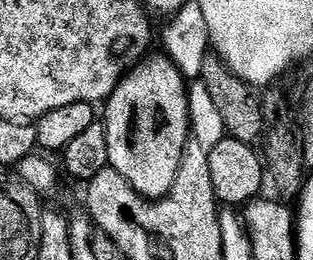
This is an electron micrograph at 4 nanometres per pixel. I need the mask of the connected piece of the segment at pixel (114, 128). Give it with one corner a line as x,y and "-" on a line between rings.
151,55
136,68
131,68
105,101
106,117
104,123
108,134
109,167
120,173
147,200
157,201
169,195
177,180
181,160
185,154
187,141
191,139
190,110
188,108
188,81
169,56

